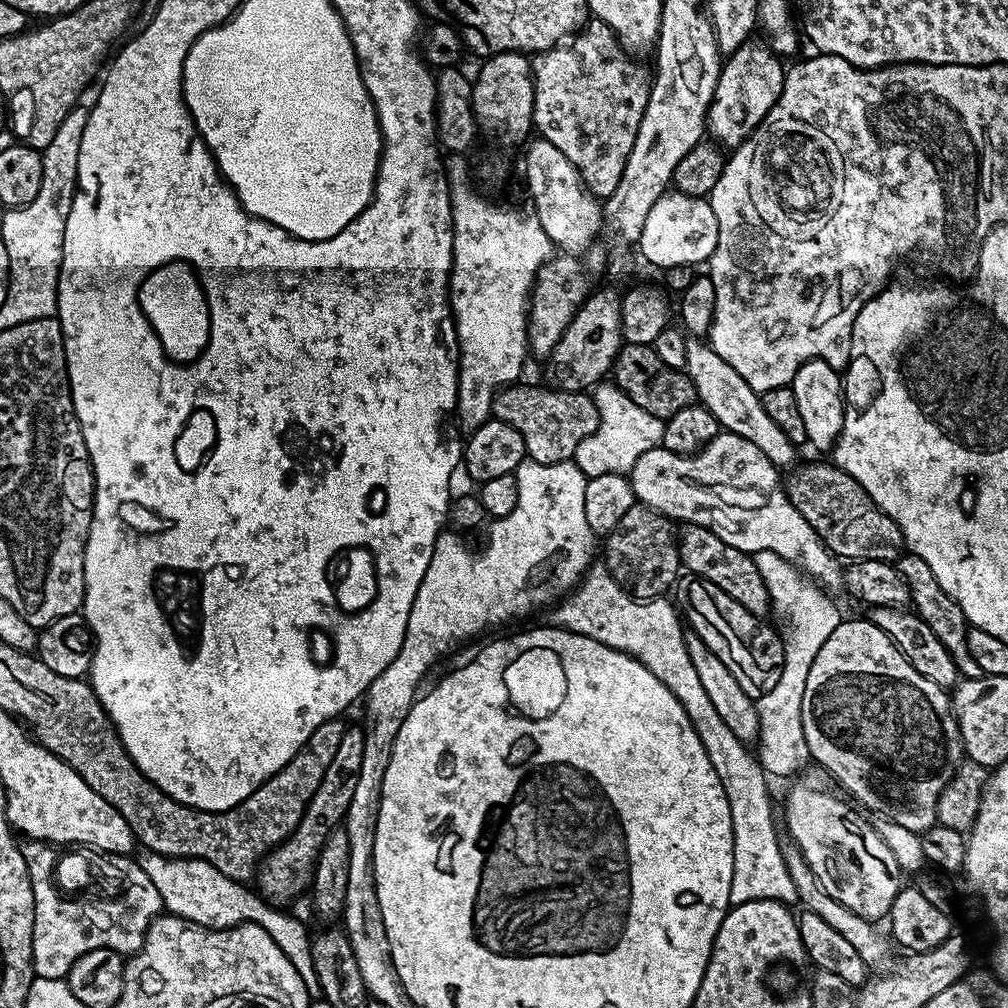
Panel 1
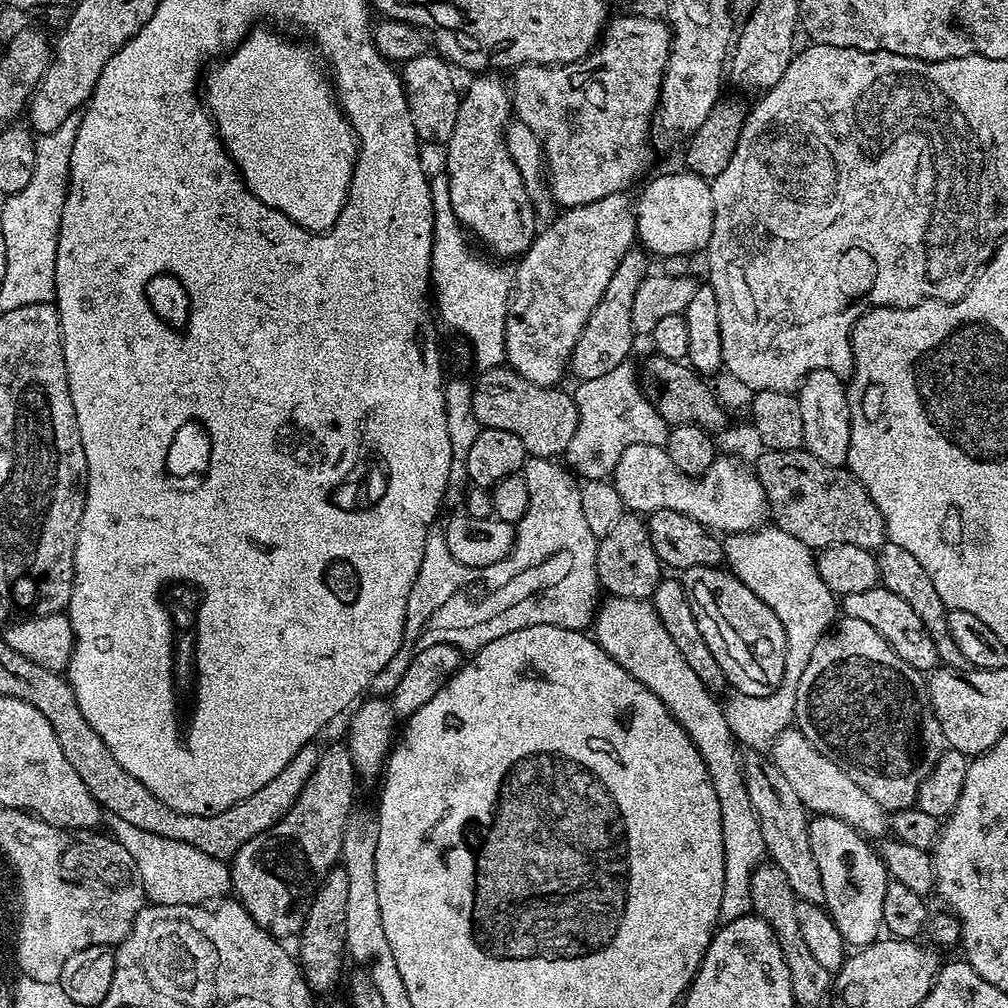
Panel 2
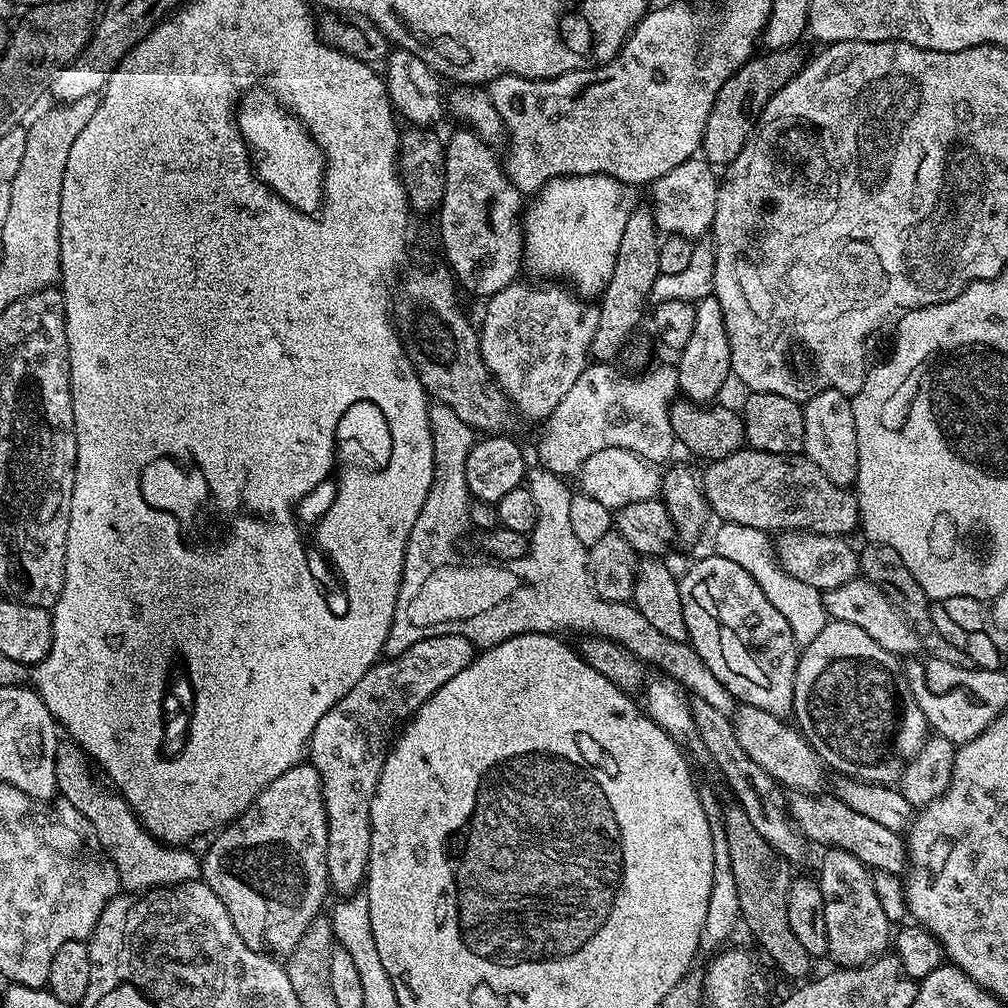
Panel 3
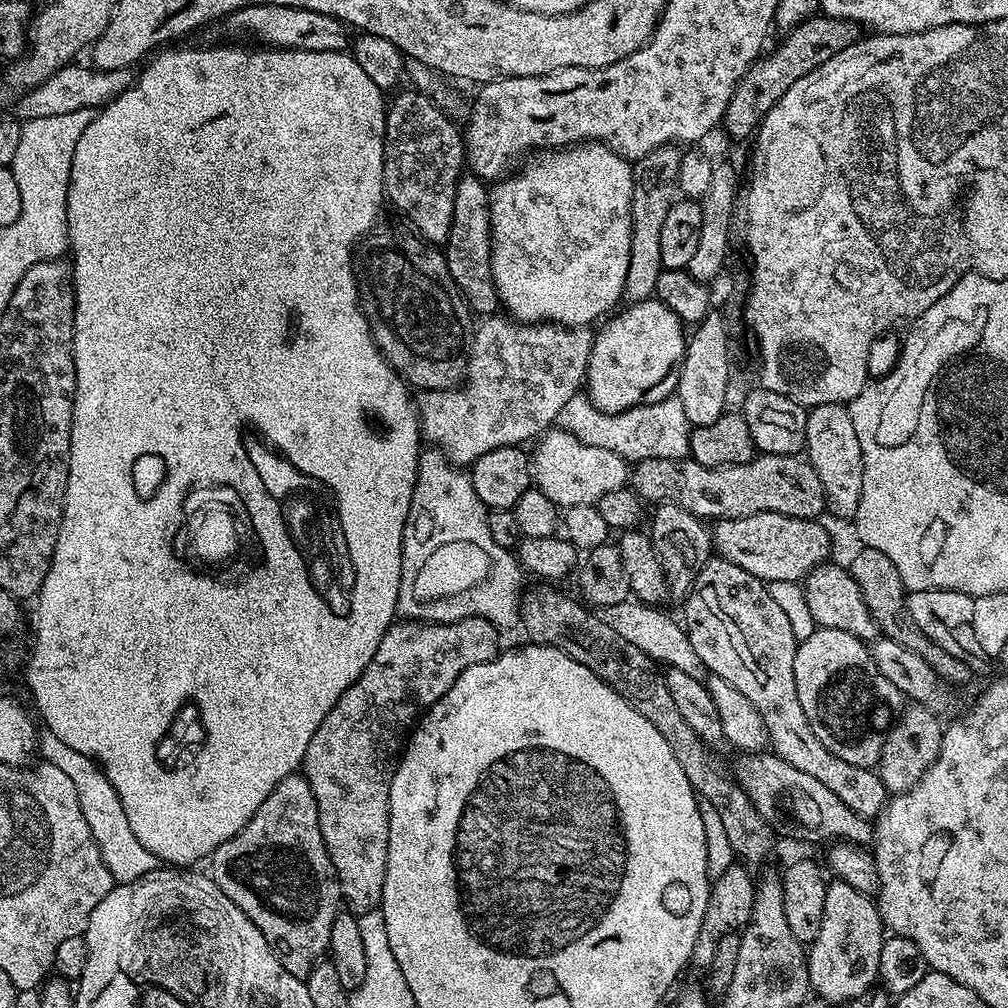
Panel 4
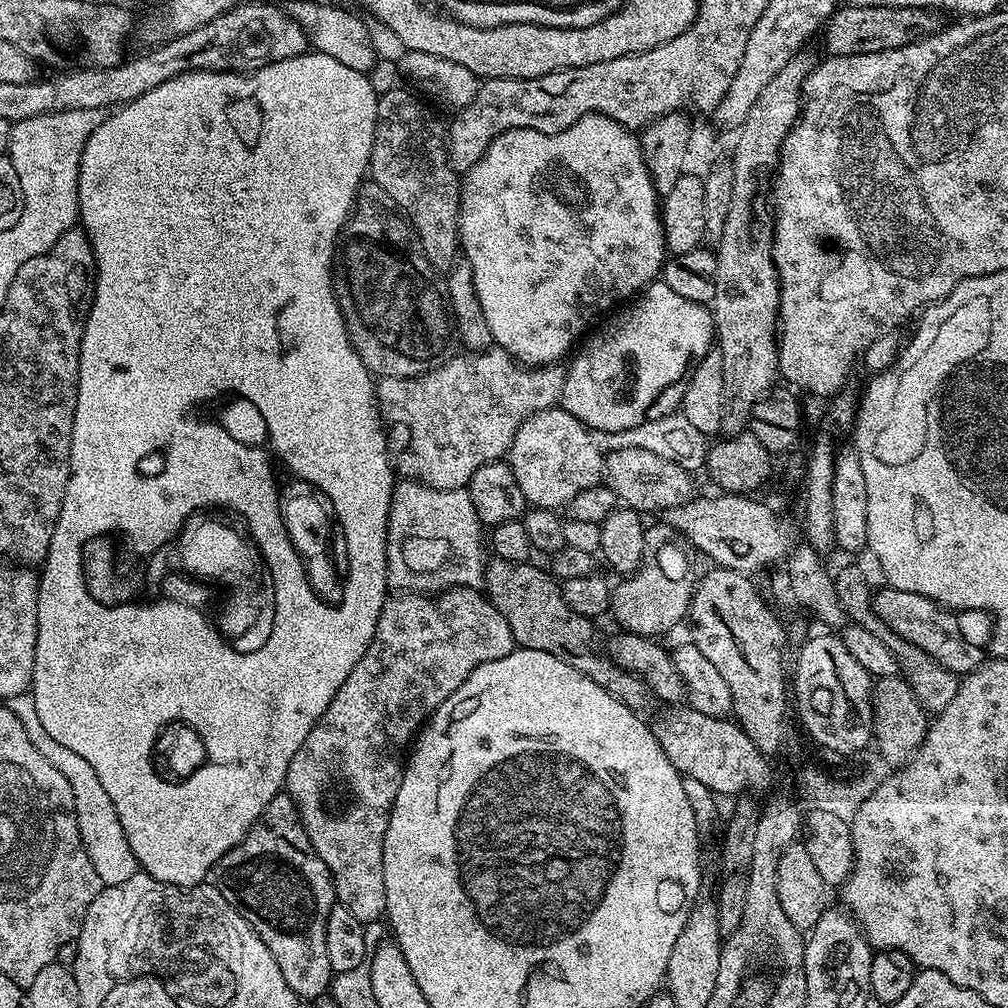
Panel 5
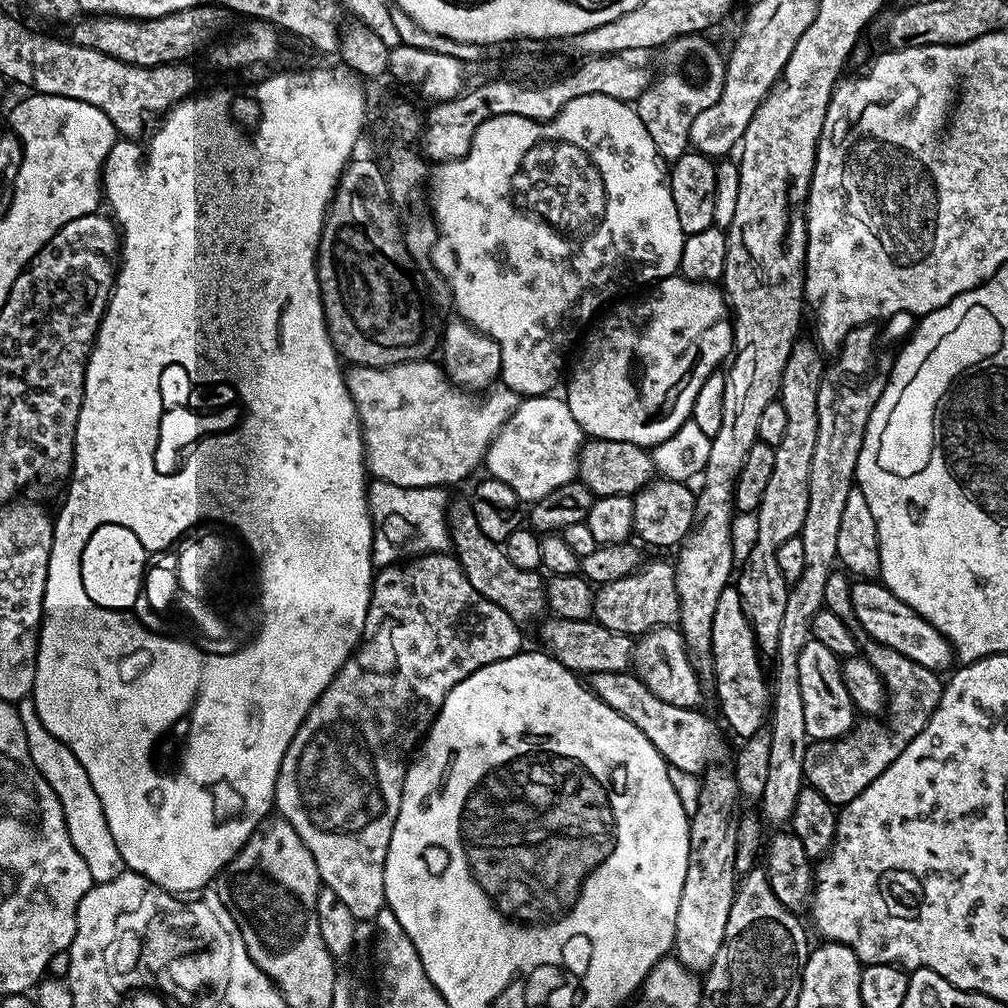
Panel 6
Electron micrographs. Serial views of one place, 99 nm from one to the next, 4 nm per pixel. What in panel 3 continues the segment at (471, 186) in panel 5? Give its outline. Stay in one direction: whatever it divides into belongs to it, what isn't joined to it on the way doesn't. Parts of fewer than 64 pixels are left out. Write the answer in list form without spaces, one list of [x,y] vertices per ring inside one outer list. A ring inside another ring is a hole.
[[[602,174],[554,178],[531,197],[532,205],[523,209],[523,267],[544,276],[540,278],[567,282],[581,297],[599,297],[614,274],[622,230],[638,206],[636,192],[633,185]],[[576,251],[580,251],[584,264],[572,264],[572,252]]]

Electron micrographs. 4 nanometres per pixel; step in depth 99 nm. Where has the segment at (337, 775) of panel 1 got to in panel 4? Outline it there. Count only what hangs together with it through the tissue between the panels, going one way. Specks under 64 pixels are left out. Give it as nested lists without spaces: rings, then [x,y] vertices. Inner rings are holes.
[[[293,774],[282,778],[274,790],[270,790],[270,798],[258,806],[254,818],[234,834],[222,846],[218,846],[210,857],[212,880],[258,926],[262,938],[274,950],[278,962],[290,970],[290,974],[306,978],[310,970],[327,953],[330,942],[330,926],[334,926],[334,918],[342,908],[340,882],[336,879],[336,871],[330,862],[330,854],[326,850],[326,842],[322,838],[322,830],[318,826],[318,802],[314,802],[314,790],[310,790],[310,782],[302,774]]]

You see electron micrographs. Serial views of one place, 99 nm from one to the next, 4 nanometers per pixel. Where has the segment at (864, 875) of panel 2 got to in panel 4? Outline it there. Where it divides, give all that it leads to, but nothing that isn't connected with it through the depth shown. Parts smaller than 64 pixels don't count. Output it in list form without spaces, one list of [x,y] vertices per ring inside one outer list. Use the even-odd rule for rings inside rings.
[[[833,879],[826,890],[826,910],[822,910],[822,930],[807,949],[808,982],[811,991],[829,1005],[842,1006],[847,1000],[865,995],[877,983],[878,957],[886,935],[880,910],[873,897],[854,890],[846,882]]]

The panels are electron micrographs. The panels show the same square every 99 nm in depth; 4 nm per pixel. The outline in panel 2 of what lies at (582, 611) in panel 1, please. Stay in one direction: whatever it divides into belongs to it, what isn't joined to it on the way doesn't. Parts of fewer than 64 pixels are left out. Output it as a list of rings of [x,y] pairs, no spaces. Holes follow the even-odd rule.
[[[608,596],[597,607],[594,617],[594,639],[622,670],[626,670],[646,690],[650,690],[666,706],[670,715],[686,730],[692,745],[702,754],[714,794],[718,794],[718,810],[722,812],[722,850],[724,851],[724,881],[722,882],[722,906],[720,920],[727,922],[749,915],[750,878],[754,869],[765,859],[762,832],[754,806],[747,794],[741,768],[741,757],[736,754],[738,741],[732,737],[730,726],[724,717],[721,701],[715,700],[713,689],[707,688],[690,670],[686,658],[670,639],[662,618],[648,600],[631,600],[621,596]]]

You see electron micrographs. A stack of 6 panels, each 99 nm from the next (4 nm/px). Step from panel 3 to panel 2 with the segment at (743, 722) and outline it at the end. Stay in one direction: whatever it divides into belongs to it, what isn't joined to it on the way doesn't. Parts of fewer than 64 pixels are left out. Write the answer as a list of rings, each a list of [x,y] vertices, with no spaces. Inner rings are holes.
[[[787,728],[778,734],[778,738],[774,738],[770,759],[774,767],[786,776],[809,813],[834,816],[868,838],[883,837],[889,831],[890,818],[884,807],[874,802],[874,798],[870,798],[870,794],[866,794],[862,786],[858,786],[858,782],[854,782],[854,778],[842,770],[842,766],[830,762],[830,758],[815,748],[799,728]]]

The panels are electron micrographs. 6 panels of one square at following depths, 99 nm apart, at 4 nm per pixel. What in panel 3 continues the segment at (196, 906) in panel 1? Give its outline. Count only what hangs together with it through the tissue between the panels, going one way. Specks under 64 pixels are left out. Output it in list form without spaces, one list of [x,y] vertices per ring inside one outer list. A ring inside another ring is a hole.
[[[61,742],[56,751],[56,786],[59,795],[67,803],[73,804],[93,824],[98,839],[107,849],[108,855],[116,861],[121,885],[139,894],[145,890],[166,888],[197,879],[201,875],[200,860],[191,852],[191,847],[173,846],[156,839],[140,823],[140,817],[132,811],[119,791],[96,780],[95,774],[88,769],[88,762],[89,757],[79,744]]]

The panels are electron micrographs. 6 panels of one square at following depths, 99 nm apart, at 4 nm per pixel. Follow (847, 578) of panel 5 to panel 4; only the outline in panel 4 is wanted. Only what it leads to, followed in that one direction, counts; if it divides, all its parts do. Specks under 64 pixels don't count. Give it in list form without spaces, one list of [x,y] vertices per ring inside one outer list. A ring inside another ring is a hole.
[[[861,547],[859,551],[853,554],[852,561],[847,561],[846,567],[848,573],[854,578],[854,582],[858,584],[858,590],[862,590],[862,598],[881,633],[889,636],[894,642],[899,642],[901,646],[914,650],[914,654],[918,654],[918,658],[925,660],[945,685],[968,684],[974,680],[974,674],[970,666],[966,666],[966,662],[942,650],[938,642],[930,642],[930,638],[926,638],[926,634],[922,634],[922,630],[914,626],[906,607],[906,589],[894,562],[890,562],[890,558],[882,554],[882,550]]]

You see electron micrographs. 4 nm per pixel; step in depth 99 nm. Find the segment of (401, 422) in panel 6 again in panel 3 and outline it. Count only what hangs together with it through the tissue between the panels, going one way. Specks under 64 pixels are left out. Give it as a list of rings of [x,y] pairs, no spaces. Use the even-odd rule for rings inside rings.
[[[517,282],[487,297],[484,321],[479,321],[480,353],[490,375],[500,383],[504,393],[524,416],[543,421],[566,398],[578,374],[588,367],[594,334],[598,330],[600,309],[595,303],[581,298],[575,291],[556,282],[544,282],[541,288]]]

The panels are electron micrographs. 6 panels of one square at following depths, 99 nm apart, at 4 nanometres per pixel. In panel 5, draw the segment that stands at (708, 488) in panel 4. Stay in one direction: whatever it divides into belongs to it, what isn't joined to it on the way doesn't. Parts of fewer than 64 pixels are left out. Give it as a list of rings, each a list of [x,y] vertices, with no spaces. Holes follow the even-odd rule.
[[[623,446],[610,451],[604,457],[603,483],[614,490],[617,501],[623,507],[632,508],[635,512],[649,514],[660,512],[684,504],[693,499],[692,492],[693,473],[682,466],[670,462],[666,458],[658,458],[650,450],[642,450],[631,446]]]

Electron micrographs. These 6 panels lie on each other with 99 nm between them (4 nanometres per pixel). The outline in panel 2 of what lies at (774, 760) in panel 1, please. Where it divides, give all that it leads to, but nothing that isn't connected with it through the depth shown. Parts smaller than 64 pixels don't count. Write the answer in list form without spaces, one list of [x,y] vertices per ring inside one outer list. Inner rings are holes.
[[[761,526],[752,532],[725,535],[722,543],[727,567],[743,584],[750,586],[750,590],[754,590],[754,594],[758,594],[758,598],[762,598],[762,602],[774,610],[774,614],[778,614],[786,634],[786,666],[780,685],[765,696],[733,691],[732,697],[728,701],[725,699],[722,704],[732,737],[745,749],[764,754],[771,749],[774,738],[778,738],[782,730],[793,727],[798,682],[802,682],[802,673],[810,663],[814,646],[818,646],[820,639],[837,619],[838,600],[818,574],[813,549],[798,542],[794,534],[786,534],[786,530]]]

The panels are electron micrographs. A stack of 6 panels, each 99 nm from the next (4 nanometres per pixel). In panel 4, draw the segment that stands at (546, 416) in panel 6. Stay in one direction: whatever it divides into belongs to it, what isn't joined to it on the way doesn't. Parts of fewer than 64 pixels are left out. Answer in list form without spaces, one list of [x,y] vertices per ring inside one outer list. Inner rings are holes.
[[[549,430],[539,437],[536,446],[536,453],[533,451],[530,456],[530,467],[535,487],[540,488],[542,494],[546,494],[546,498],[550,498],[550,502],[554,502],[561,509],[579,504],[595,504],[602,498],[602,494],[610,494],[610,490],[618,490],[629,483],[629,461],[623,460],[618,454],[614,454],[614,450],[602,450],[598,446],[586,446],[582,442],[578,442],[569,432]]]

